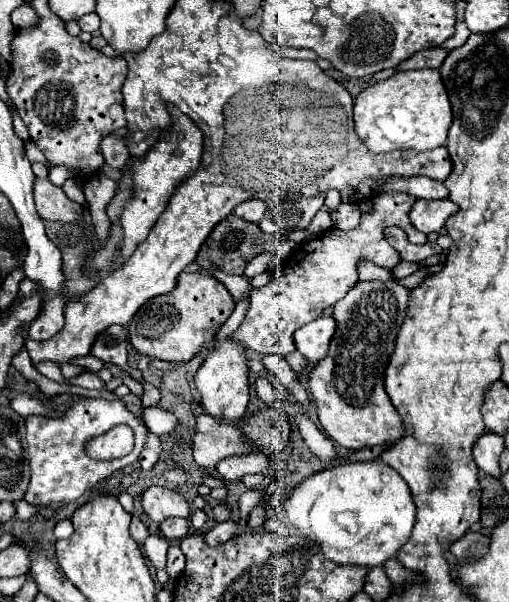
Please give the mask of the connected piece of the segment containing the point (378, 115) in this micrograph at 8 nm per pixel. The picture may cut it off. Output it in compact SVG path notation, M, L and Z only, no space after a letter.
M439 69L399 71L383 81L373 81L355 97L355 131L373 153L441 147L447 141L451 121L451 103Z

